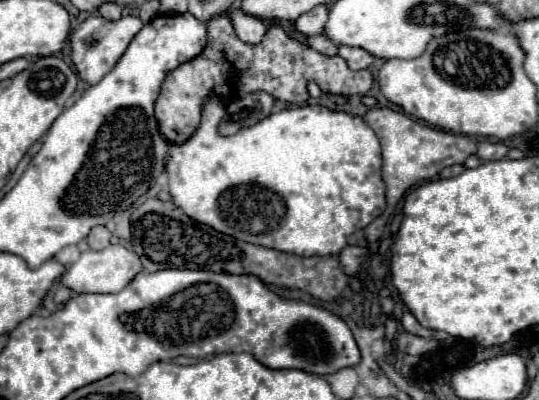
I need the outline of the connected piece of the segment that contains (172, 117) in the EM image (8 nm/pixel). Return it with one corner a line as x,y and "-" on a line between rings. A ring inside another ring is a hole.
214,16
208,22
208,44
206,48
190,62
180,64
174,72
162,82
158,100
154,102
154,116
158,120
158,130
172,144
184,144
200,124
200,110
204,100
210,94
222,96
226,102
242,98
250,92
264,90
276,100
304,104
308,100
308,82
316,82
322,92
332,94
366,94
372,86
370,70
350,70
348,64
340,58
328,58
310,46
290,38
280,26
272,26
264,40
256,46
244,44
226,16

